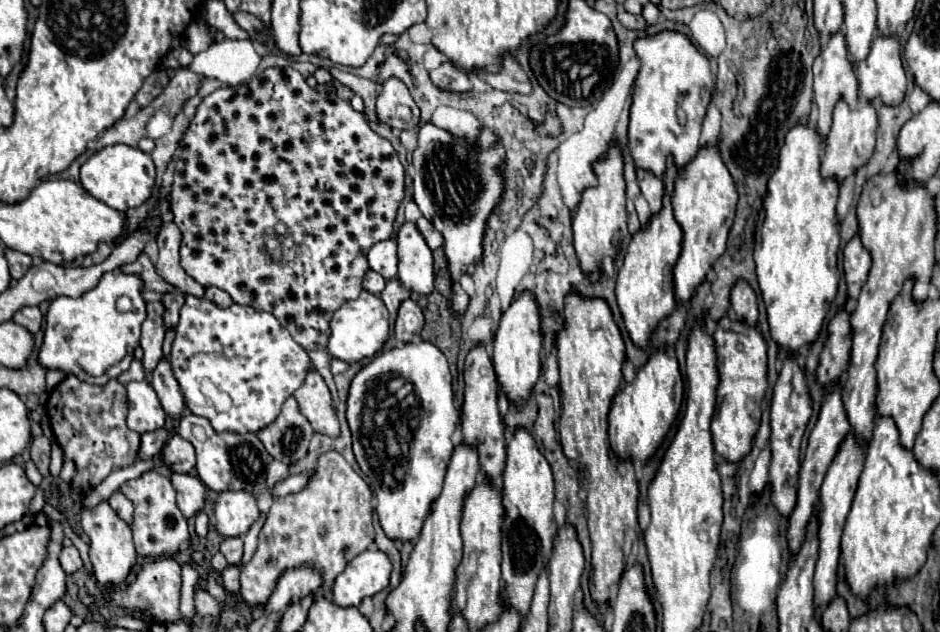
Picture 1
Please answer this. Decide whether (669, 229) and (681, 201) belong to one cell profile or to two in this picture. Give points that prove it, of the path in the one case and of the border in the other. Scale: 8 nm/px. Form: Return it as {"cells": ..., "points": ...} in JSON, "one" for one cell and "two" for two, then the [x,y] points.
{"cells":"two","points":[[676,305],[673,288],[673,268],[681,255],[683,230],[680,229],[679,223],[675,220],[671,206],[671,195],[679,172]]}

